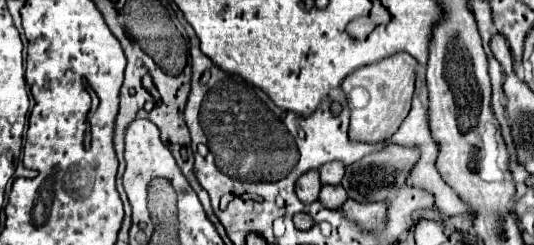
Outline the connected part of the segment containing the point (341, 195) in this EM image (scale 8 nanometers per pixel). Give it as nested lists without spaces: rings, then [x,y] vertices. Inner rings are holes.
[[[326,184],[320,190],[320,198],[318,200],[320,200],[322,206],[326,206],[330,210],[338,210],[338,208],[342,208],[342,204],[346,200],[346,190],[342,186],[328,186]]]

